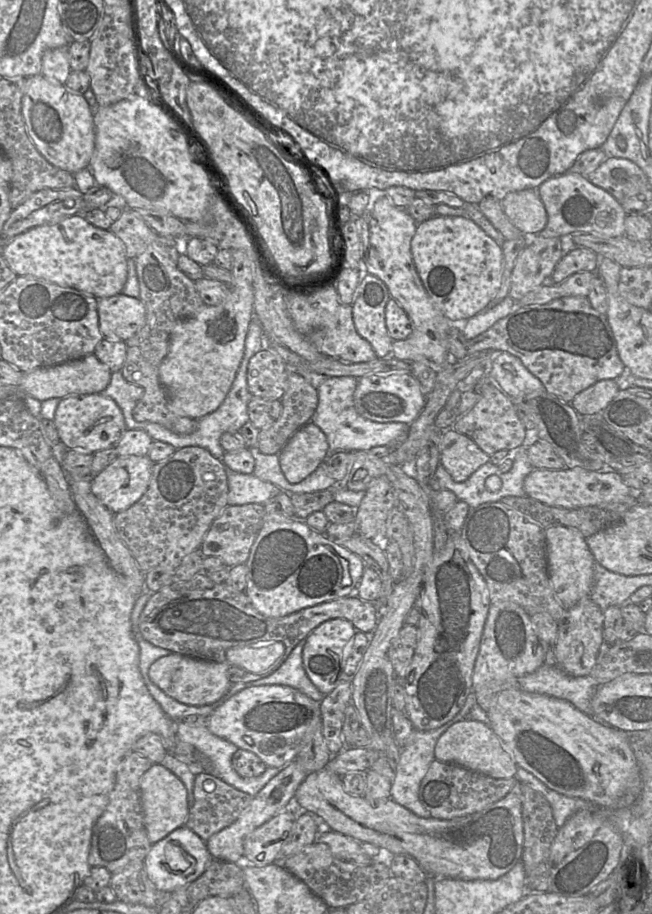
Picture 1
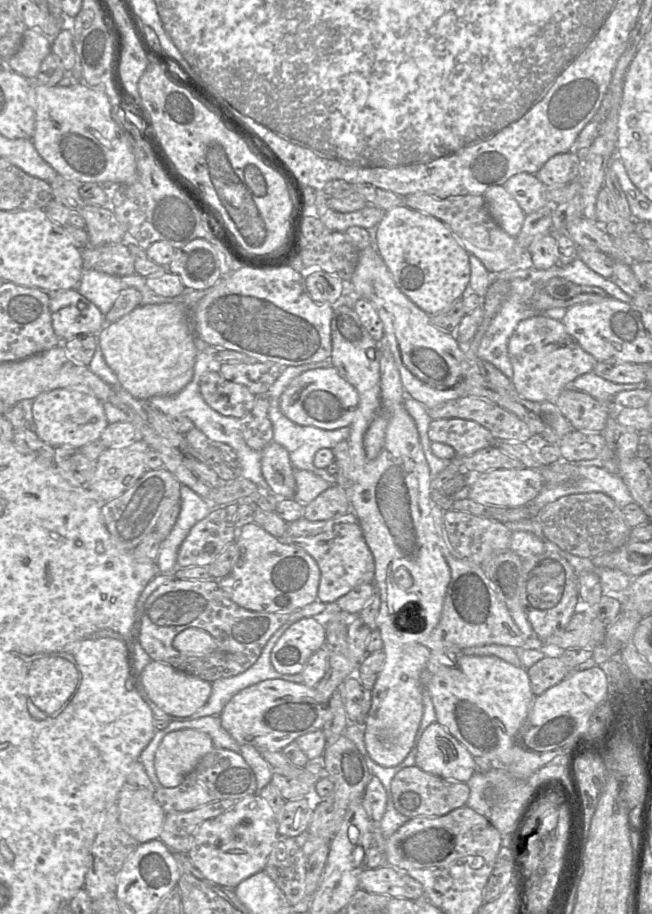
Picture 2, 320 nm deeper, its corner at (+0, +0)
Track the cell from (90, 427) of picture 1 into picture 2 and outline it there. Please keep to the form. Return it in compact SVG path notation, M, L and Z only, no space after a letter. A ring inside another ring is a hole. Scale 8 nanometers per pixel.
M56 388L43 392L33 399L34 432L45 443L53 446L80 448L100 439L109 422L103 402L93 394L71 388Z

